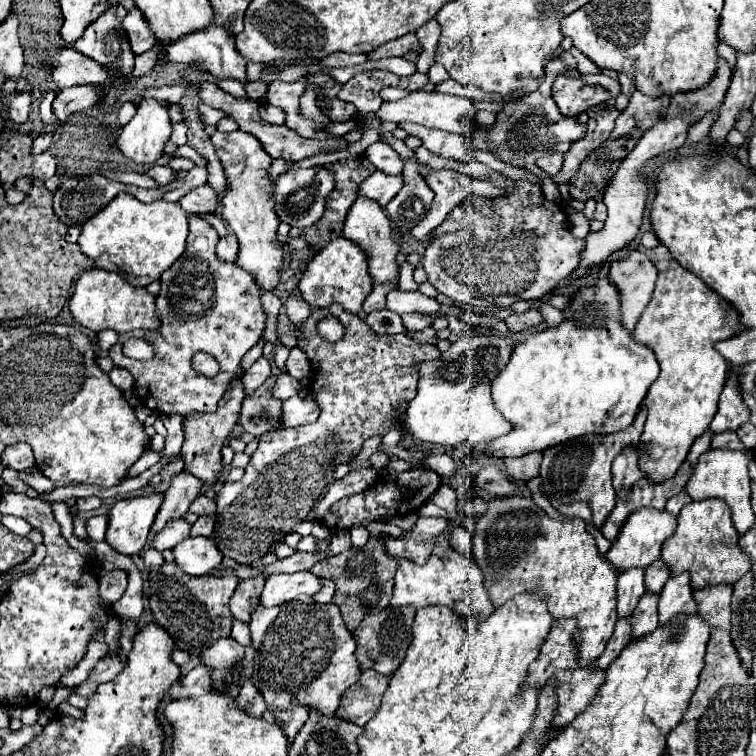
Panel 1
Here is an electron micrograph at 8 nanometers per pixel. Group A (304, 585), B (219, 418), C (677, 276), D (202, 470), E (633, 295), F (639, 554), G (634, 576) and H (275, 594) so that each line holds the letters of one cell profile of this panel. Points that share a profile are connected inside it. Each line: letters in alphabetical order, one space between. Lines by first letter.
A H
B D
C
E
F
G

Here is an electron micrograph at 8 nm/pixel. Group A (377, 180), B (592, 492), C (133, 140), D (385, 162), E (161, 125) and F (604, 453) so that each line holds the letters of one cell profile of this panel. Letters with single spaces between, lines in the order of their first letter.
A
B F
C E
D

